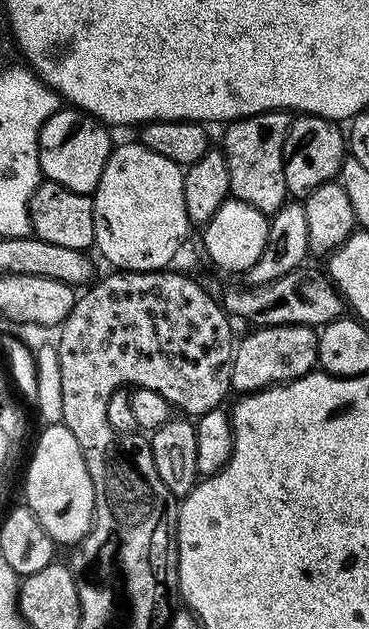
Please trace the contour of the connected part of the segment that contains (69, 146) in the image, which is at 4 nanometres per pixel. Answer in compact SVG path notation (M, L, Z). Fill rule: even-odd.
M60 108L45 120L40 130L39 158L42 177L78 194L94 195L101 180L101 172L105 172L105 164L113 149L110 133L112 131L92 114L74 108Z

